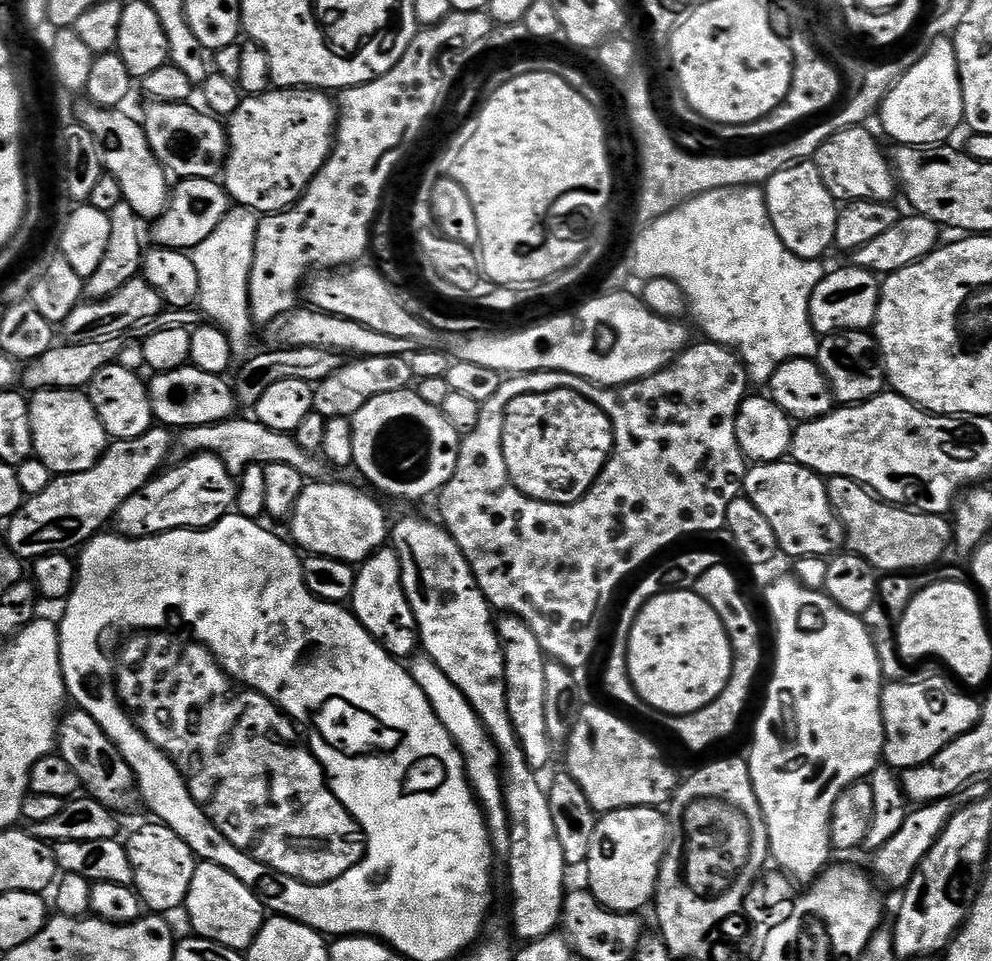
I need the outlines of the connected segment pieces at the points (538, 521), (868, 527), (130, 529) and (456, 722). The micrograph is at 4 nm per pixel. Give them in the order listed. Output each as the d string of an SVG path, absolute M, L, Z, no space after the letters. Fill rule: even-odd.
M703 342L693 343L684 349L668 367L650 374L646 378L636 380L633 384L622 384L618 388L604 388L600 384L590 382L586 378L578 378L578 374L566 374L565 372L527 372L521 376L508 376L501 379L498 391L491 396L486 403L481 404L478 414L478 426L474 430L463 433L458 450L458 466L454 466L454 478L446 482L446 486L438 494L440 500L439 523L454 538L454 542L462 550L482 594L497 613L518 617L522 622L534 630L534 638L542 646L545 657L551 658L555 663L566 666L573 670L581 670L588 664L592 651L596 648L596 639L600 636L600 615L604 612L604 603L612 596L612 591L631 574L635 568L643 569L651 556L659 554L663 548L679 542L683 536L696 536L699 532L716 532L724 528L726 522L726 510L730 510L730 502L741 495L744 486L744 473L746 471L746 457L738 446L736 437L736 419L740 403L749 395L750 381L748 371L744 369L744 363L740 357L721 344ZM555 388L577 389L582 395L590 400L594 406L598 406L606 415L615 428L615 444L612 456L604 464L604 469L588 493L580 501L570 505L554 505L546 502L531 500L526 494L520 493L511 484L507 476L506 461L503 457L502 430L504 411L514 398L519 395L528 395L531 392L552 391Z
M829 476L826 483L832 508L844 527L847 551L866 558L877 573L928 570L941 563L948 544L950 548L950 524L944 516L931 516L929 512L890 504L850 478Z
M202 452L181 461L177 468L169 467L153 476L142 490L130 494L130 498L118 506L114 525L119 535L141 540L183 528L209 528L233 511L237 477L226 470L219 456Z
M416 654L411 657L410 671L414 682L422 686L422 694L430 702L434 714L438 714L438 722L446 726L450 738L458 746L458 750L464 759L464 773L468 775L468 784L476 795L476 801L480 803L480 809L484 812L484 820L488 823L488 836L492 839L492 847L497 853L506 854L510 850L510 826L508 825L508 811L504 801L504 777L500 771L500 751L494 746L486 726L474 714L474 706L466 702L466 694L438 670L438 666L429 656Z

